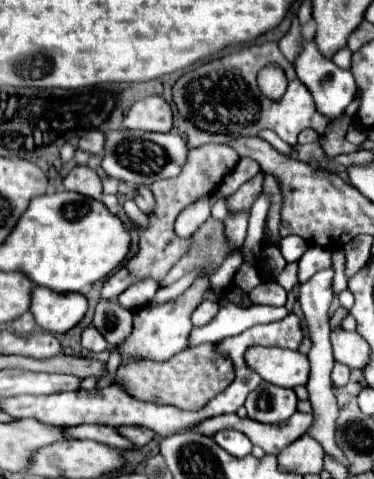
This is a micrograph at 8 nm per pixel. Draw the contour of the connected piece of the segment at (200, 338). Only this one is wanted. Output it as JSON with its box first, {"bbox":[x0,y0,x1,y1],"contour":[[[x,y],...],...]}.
{"bbox":[188,298,288,348],"contour":[[[222,298],[216,318],[210,320],[206,326],[192,328],[188,342],[190,342],[190,348],[198,346],[198,344],[206,344],[206,342],[216,344],[222,338],[240,334],[244,328],[250,328],[258,322],[262,324],[262,322],[282,320],[286,314],[288,314],[286,306],[280,306],[280,308],[274,308],[274,306],[242,308],[242,306],[236,306],[236,304]]]}

